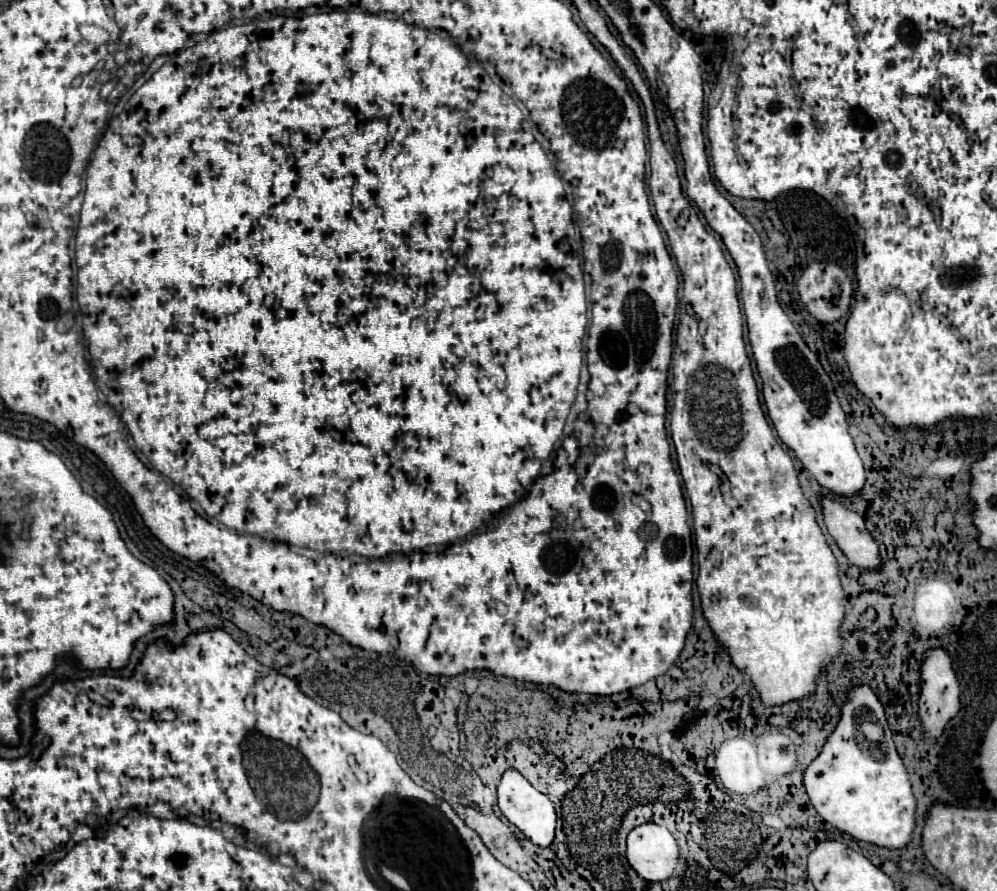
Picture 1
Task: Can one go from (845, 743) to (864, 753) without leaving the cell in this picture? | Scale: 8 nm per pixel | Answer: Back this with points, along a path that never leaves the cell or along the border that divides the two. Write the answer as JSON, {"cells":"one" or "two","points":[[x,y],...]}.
{"cells":"one","points":[[863,757]]}

